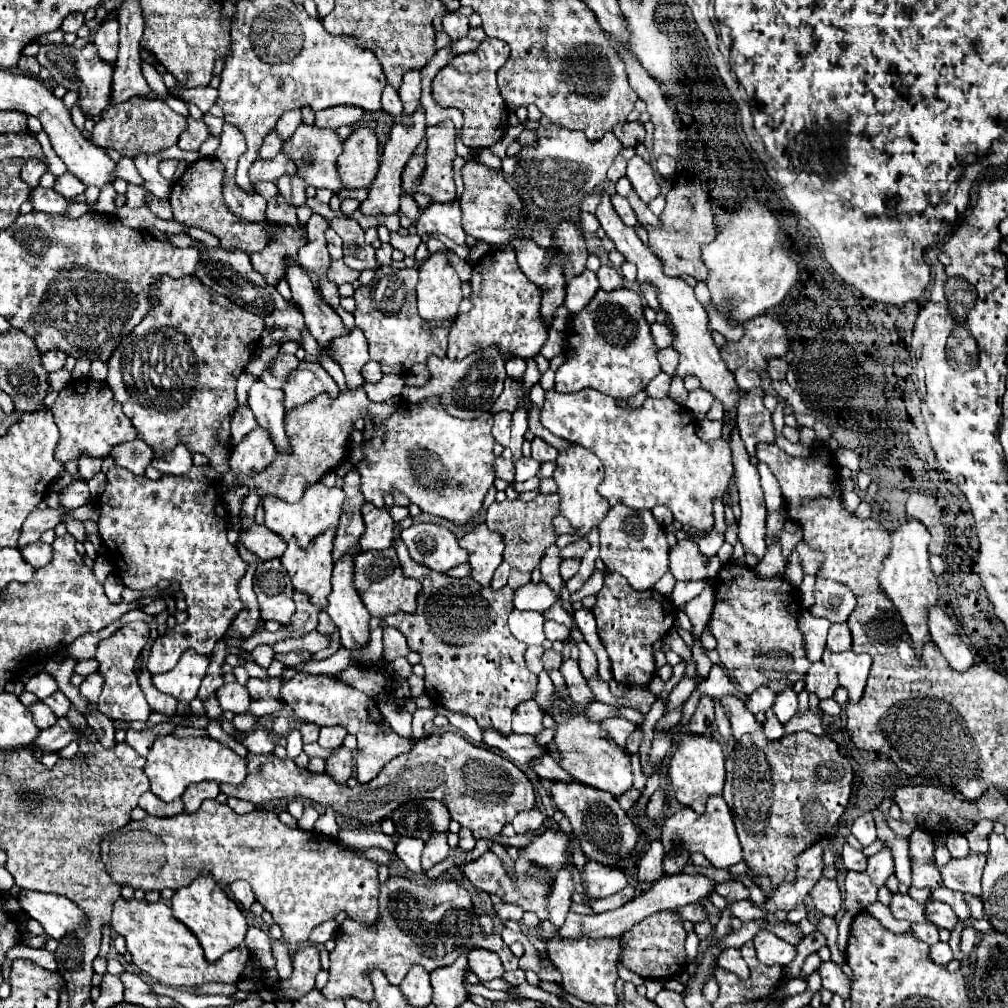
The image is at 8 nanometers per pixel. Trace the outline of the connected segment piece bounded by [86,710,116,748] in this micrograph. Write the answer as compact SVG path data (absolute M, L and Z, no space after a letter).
M94 710L92 714L86 714L86 720L88 720L88 726L94 728L94 732L96 732L96 736L98 736L98 740L100 740L100 744L102 744L104 748L112 748L112 744L116 744L112 720L108 720L108 718L106 718L104 714L100 714L98 710Z

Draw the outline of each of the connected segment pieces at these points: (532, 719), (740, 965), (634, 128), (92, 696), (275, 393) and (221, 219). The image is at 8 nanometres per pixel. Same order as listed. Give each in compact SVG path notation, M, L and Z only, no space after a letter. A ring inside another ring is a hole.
M526 700L526 702L520 702L512 714L512 730L516 734L540 734L544 730L544 724L542 724L542 718L544 718L544 712L540 710L540 706L534 702L534 700Z
M731 948L728 952L726 952L726 949L723 950L720 952L720 958L718 958L718 966L724 968L724 970L730 970L734 974L738 974L740 978L746 978L748 976L748 966L746 966L744 958L738 953L738 950L734 948ZM730 951L732 954L728 954Z
M630 122L630 124L618 126L618 128L614 128L614 134L616 134L616 138L620 138L620 142L626 148L636 148L638 144L644 142L644 126L640 122Z
M98 672L86 676L86 680L80 684L80 696L84 696L88 700L88 704L96 704L100 690L102 690L102 684L104 684L104 680Z
M256 380L248 392L248 406L252 408L258 424L270 432L276 450L290 448L288 438L284 434L282 394L282 390L272 390L262 380Z
M200 158L198 162L190 164L184 176L176 180L172 186L170 204L174 210L174 220L212 232L216 238L220 238L224 248L240 248L246 254L260 252L268 244L268 234L266 234L268 222L266 220L248 222L236 218L224 204L222 182L224 182L224 164L220 164L216 158Z

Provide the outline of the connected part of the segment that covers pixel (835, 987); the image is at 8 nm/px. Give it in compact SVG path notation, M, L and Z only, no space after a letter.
M822 962L818 970L820 970L820 976L822 976L822 988L830 990L832 994L842 996L844 1000L850 996L850 988L852 988L850 984L852 984L852 980L840 970L838 964L834 964L834 962Z

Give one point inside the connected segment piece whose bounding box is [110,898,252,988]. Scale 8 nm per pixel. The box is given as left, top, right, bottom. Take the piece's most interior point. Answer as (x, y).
(160, 946)

